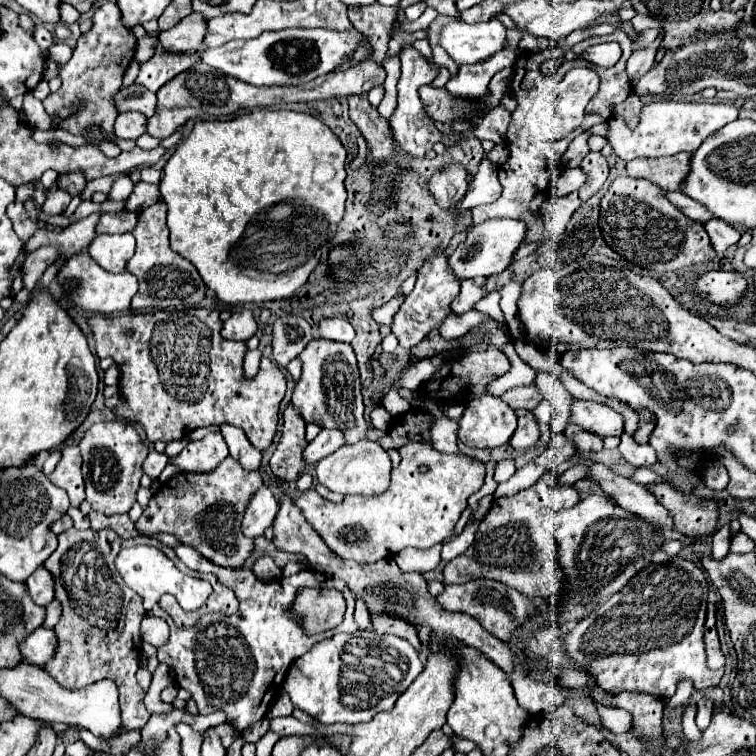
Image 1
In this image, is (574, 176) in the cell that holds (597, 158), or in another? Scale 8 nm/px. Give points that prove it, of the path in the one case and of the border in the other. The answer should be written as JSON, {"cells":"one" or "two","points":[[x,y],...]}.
{"cells":"two","points":[[578,192],[578,190],[581,189],[583,185],[585,185],[588,179],[587,172],[583,171],[583,168],[581,166]]}

